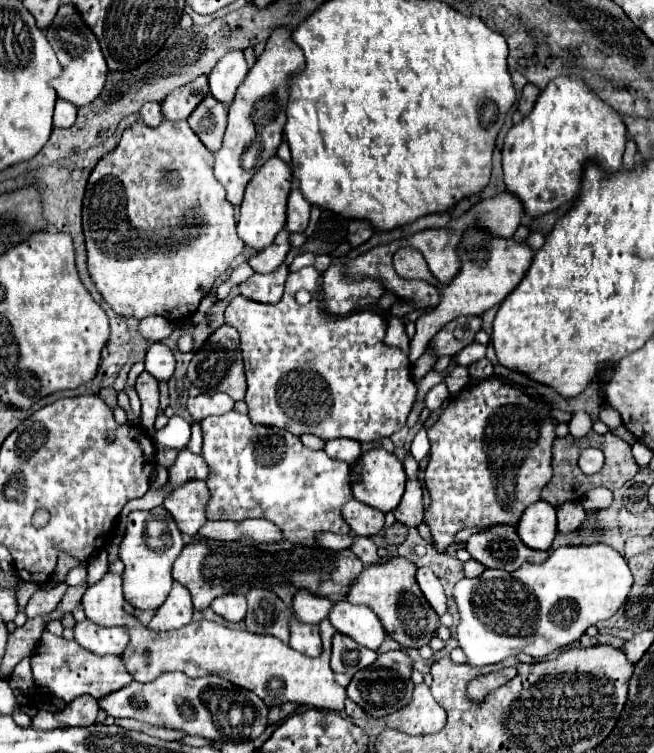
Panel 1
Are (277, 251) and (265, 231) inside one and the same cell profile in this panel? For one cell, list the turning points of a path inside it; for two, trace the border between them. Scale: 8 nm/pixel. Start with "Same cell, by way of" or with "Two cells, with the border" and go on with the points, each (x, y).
Two cells, with the border (257, 252), (260, 252), (260, 250), (264, 250), (264, 248), (270, 246), (270, 244), (272, 244), (272, 242), (275, 240), (275, 237), (284, 229)

